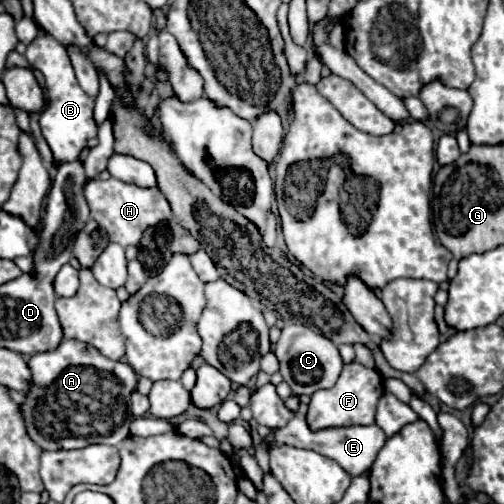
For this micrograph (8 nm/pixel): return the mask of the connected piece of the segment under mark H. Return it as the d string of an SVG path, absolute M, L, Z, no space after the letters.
M115 177L103 181L103 179L89 179L85 185L85 199L91 209L91 219L99 223L101 229L105 229L109 241L119 243L123 247L139 245L139 239L143 231L151 225L157 225L161 221L167 221L171 217L171 207L165 199L165 195L153 187L143 189L131 183L123 183Z

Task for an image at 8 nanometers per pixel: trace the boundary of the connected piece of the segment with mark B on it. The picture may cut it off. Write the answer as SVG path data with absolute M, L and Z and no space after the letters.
M51 35L37 37L25 53L25 59L33 69L39 69L45 75L45 87L47 87L47 105L41 113L39 125L43 131L43 137L47 139L53 157L57 163L73 161L81 155L81 151L87 147L87 141L97 137L99 125L93 119L93 107L95 99L91 99L77 83L75 71L71 71L71 59L67 59L67 49L59 45Z

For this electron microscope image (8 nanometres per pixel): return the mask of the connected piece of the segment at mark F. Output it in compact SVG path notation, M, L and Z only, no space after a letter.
M347 363L341 371L339 381L331 389L319 389L313 393L307 413L311 429L325 427L349 427L349 425L371 425L375 423L377 399L383 395L383 377L375 369L367 369L361 363Z

